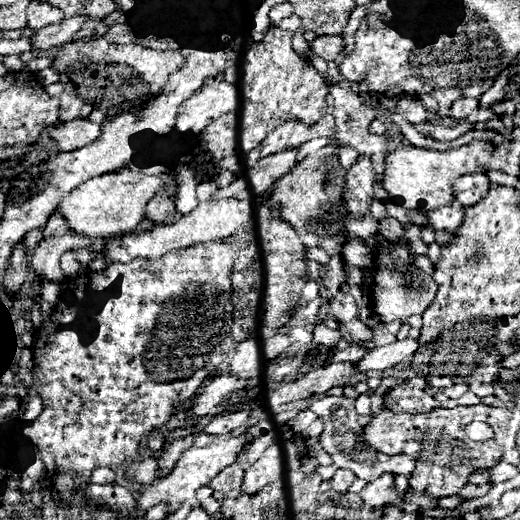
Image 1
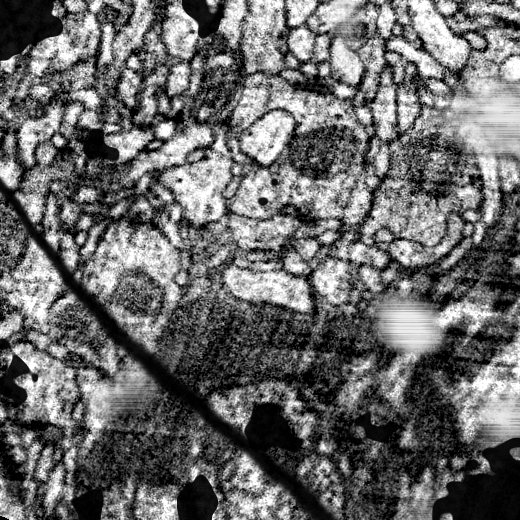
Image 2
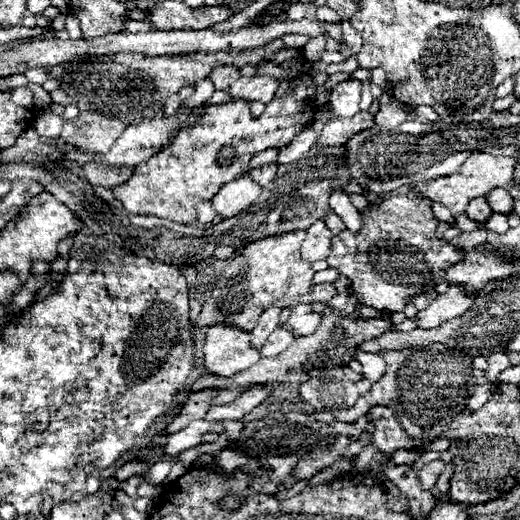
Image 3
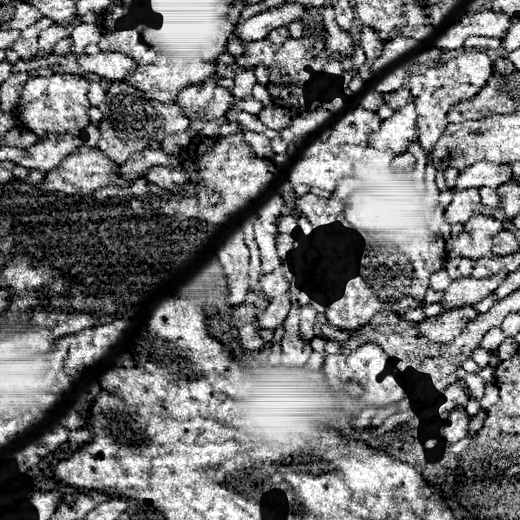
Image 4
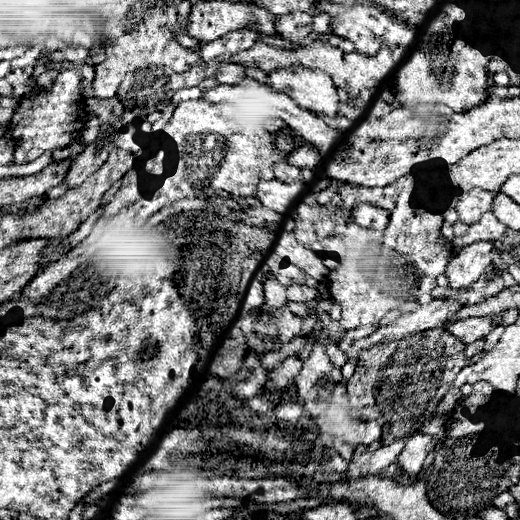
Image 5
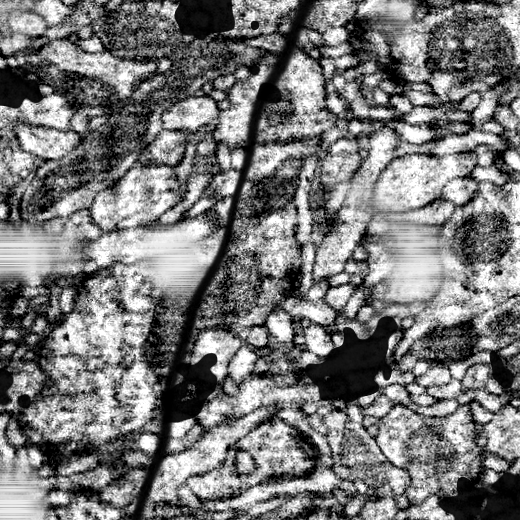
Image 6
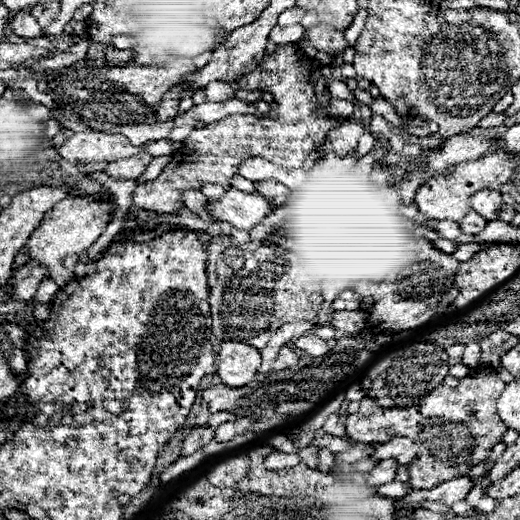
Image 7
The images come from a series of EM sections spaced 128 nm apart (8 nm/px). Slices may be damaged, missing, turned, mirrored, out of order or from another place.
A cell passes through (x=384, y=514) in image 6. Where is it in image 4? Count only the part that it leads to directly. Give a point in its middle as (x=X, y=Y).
(x=458, y=420)

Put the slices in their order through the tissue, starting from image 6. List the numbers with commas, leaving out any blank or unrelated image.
6, 1, 7, 3, 5, 2, 4

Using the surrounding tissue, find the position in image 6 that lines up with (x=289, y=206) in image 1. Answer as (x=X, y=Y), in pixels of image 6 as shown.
(x=300, y=203)

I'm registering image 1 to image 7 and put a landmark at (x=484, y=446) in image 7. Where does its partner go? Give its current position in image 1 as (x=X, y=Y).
(x=496, y=459)

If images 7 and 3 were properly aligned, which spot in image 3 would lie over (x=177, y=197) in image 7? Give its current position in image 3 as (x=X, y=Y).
(x=165, y=209)

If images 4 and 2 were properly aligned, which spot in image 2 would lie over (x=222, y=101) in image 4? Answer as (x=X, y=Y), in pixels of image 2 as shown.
(x=70, y=242)

